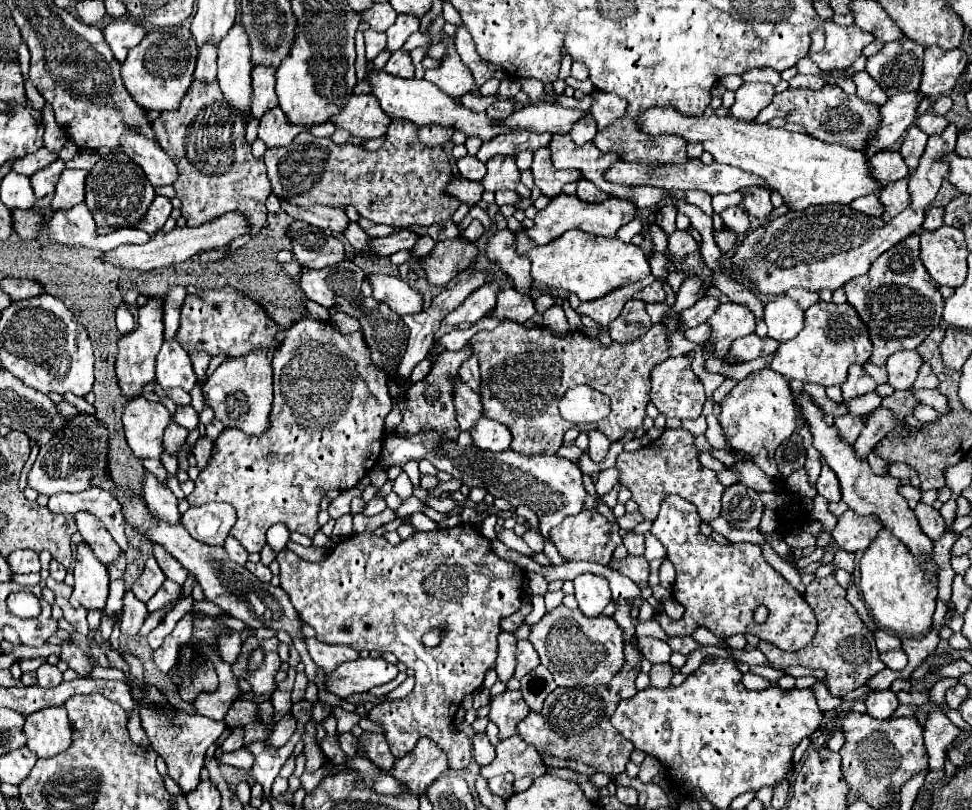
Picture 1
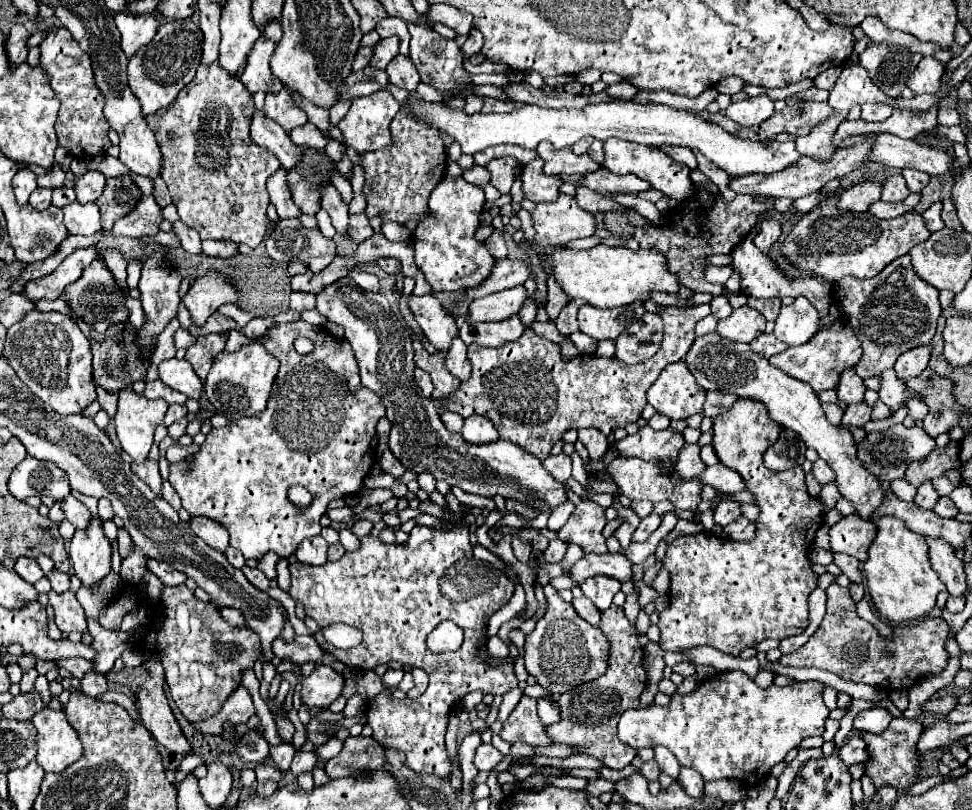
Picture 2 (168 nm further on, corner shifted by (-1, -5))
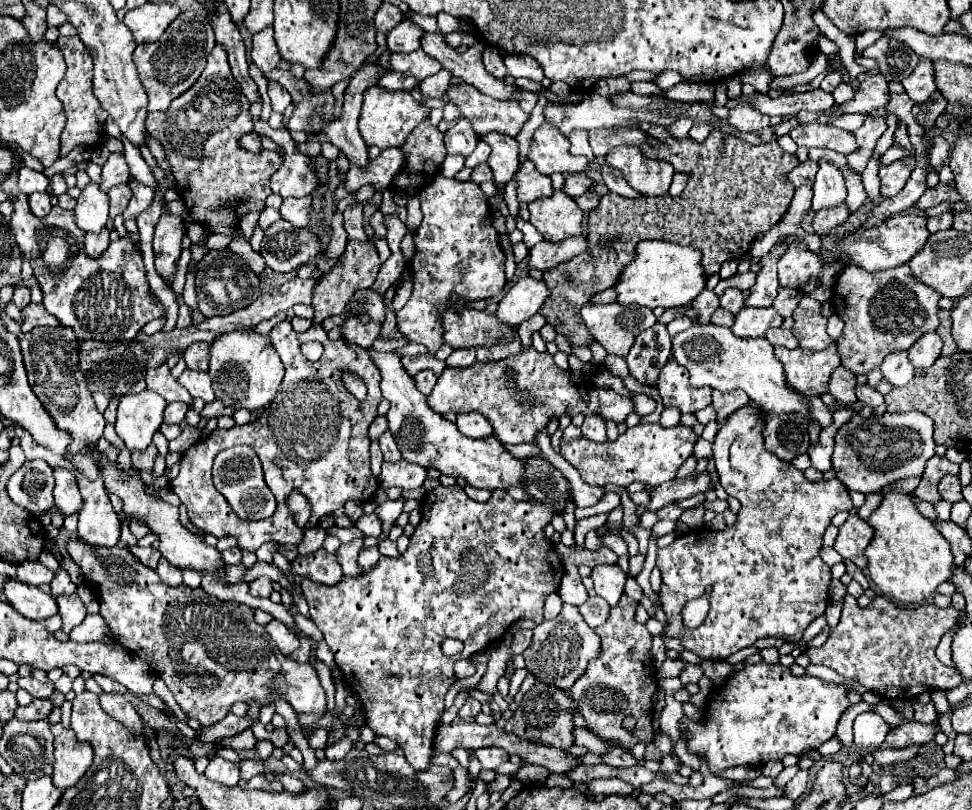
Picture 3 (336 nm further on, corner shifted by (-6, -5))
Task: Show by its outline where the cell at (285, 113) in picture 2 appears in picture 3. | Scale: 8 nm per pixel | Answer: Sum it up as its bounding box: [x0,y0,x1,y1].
[268,82,292,112]

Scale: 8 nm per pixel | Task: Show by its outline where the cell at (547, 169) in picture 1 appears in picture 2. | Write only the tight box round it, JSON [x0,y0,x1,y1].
[523,158,563,202]

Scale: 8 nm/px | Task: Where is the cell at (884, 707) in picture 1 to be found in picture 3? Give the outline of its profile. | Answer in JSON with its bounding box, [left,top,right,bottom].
[854,712,890,752]

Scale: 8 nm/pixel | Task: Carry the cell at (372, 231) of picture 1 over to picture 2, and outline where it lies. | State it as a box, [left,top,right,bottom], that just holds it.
[349,214,375,242]

